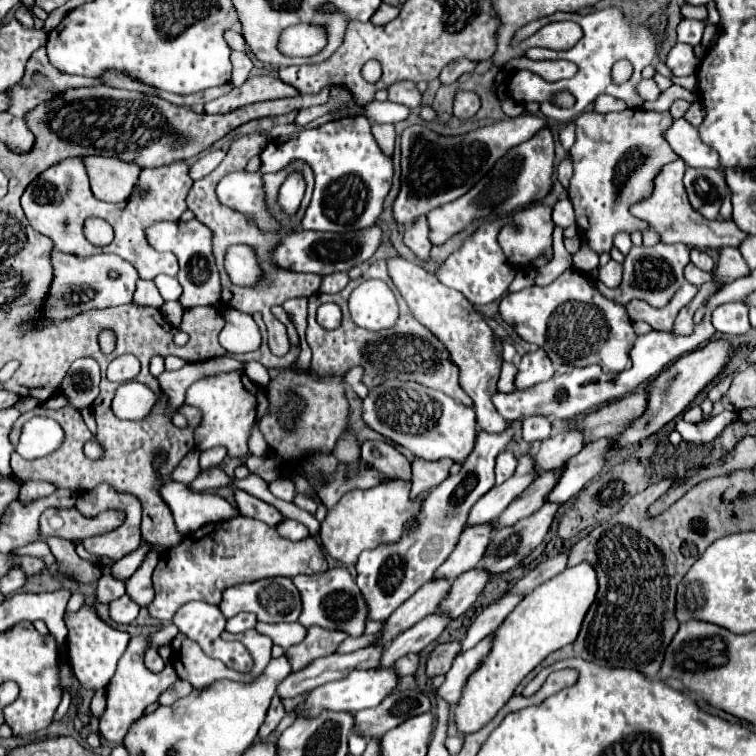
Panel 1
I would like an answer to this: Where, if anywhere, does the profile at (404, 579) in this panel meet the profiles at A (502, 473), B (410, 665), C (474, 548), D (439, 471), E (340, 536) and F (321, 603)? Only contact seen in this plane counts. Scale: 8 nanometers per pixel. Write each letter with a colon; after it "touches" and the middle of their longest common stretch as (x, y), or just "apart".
A: touches (494, 466)
B: apart
C: touches (452, 551)
D: touches (437, 484)
E: touches (381, 544)
F: touches (363, 597)

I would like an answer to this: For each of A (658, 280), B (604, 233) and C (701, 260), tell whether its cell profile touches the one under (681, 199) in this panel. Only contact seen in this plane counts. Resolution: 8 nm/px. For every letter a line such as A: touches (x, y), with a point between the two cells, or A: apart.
A: touches (676, 242)
B: touches (649, 196)
C: touches (697, 248)

